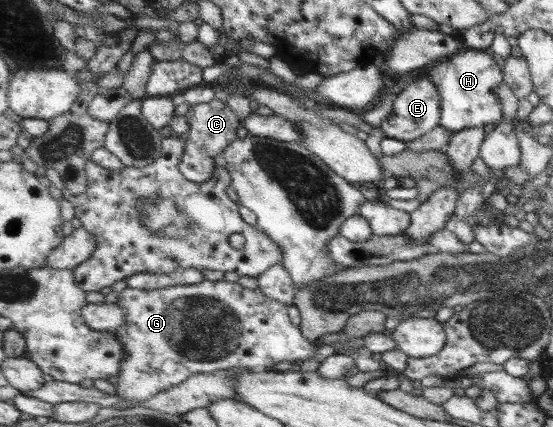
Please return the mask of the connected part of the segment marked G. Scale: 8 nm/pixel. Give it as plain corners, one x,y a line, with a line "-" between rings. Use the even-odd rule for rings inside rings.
204,280
199,284
190,284
184,286
170,286
169,288
162,288
159,290
145,290
138,288
128,287
119,294
119,301
117,302
126,310
126,323
116,331
117,336
122,340
124,344
124,350
126,356
120,361
120,368
122,373
119,376
119,386
117,387
118,394
126,399
132,401
132,403
138,403
138,401
146,401
152,397
156,397
157,394
163,393
166,390
170,390
172,386
176,386
186,382
194,374
198,373
215,373
222,369
244,369
252,368
258,371
268,371
272,369
276,364
280,362
292,362
293,364
299,364
300,362
306,362
306,360
312,360
316,354
318,354
318,347
312,344
312,340
304,334
302,326
296,325
292,321
291,311
288,305
282,301
278,301
275,298
270,298
260,288
257,290
250,290
246,286
242,286
240,282
228,282
228,280
220,280
218,282
212,282
212,280

